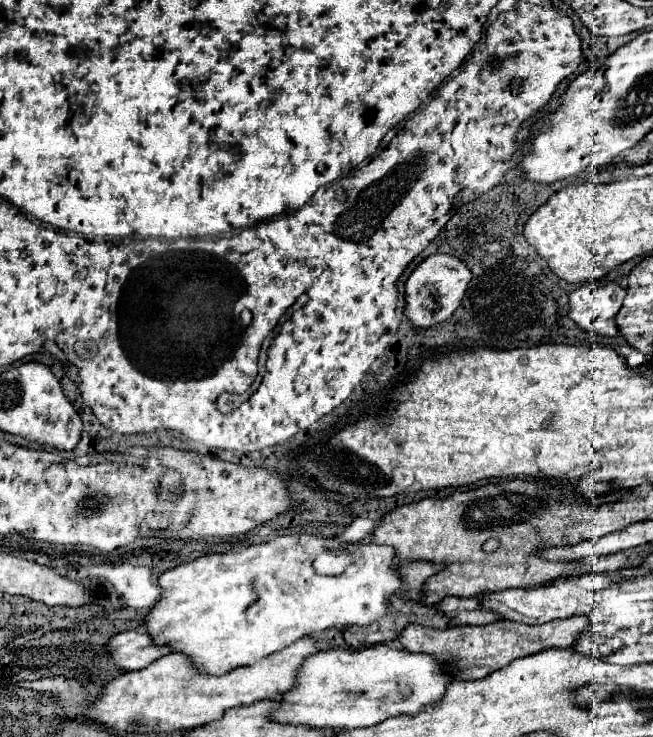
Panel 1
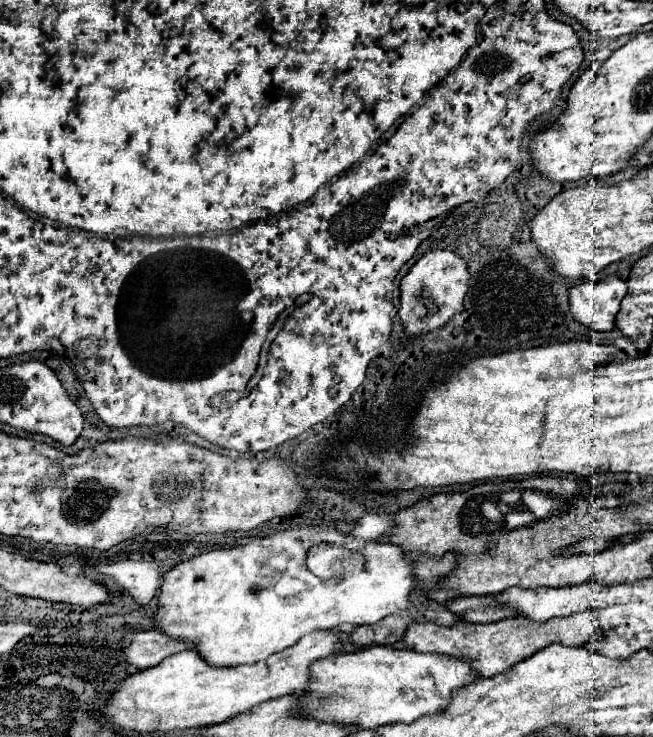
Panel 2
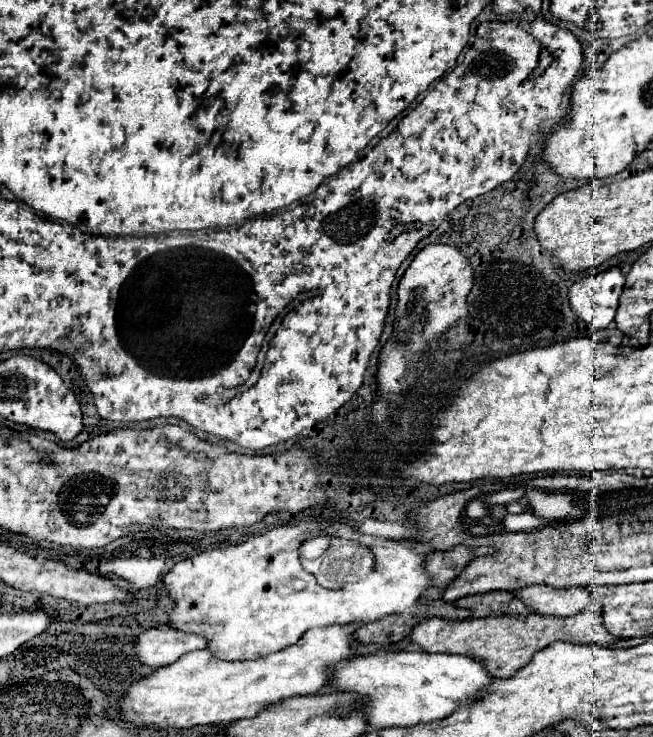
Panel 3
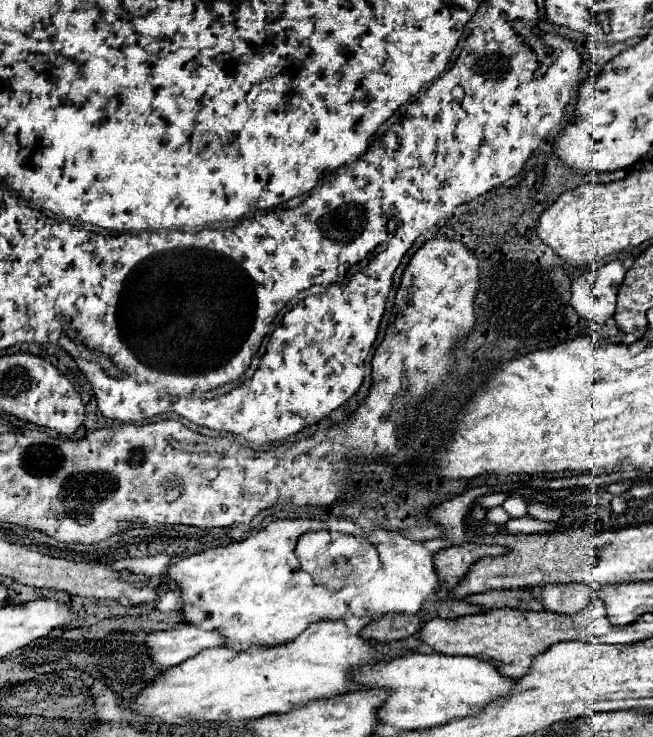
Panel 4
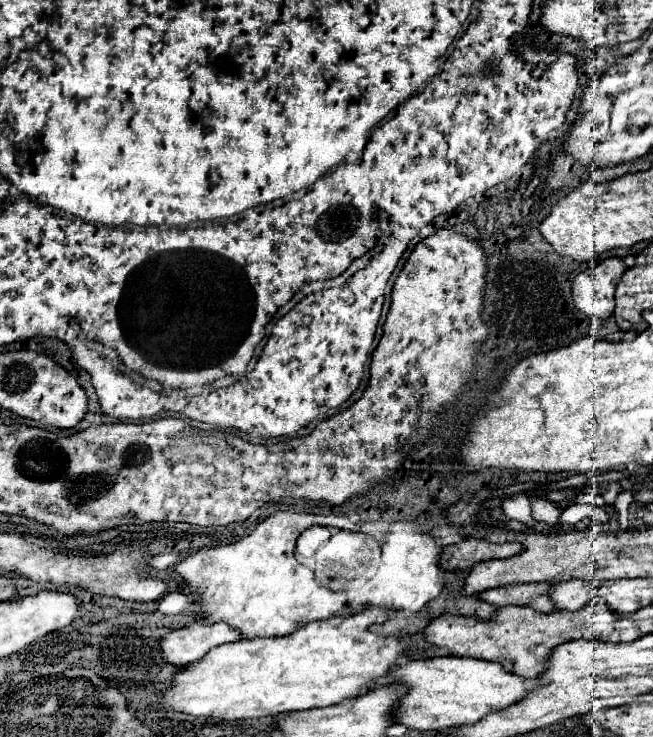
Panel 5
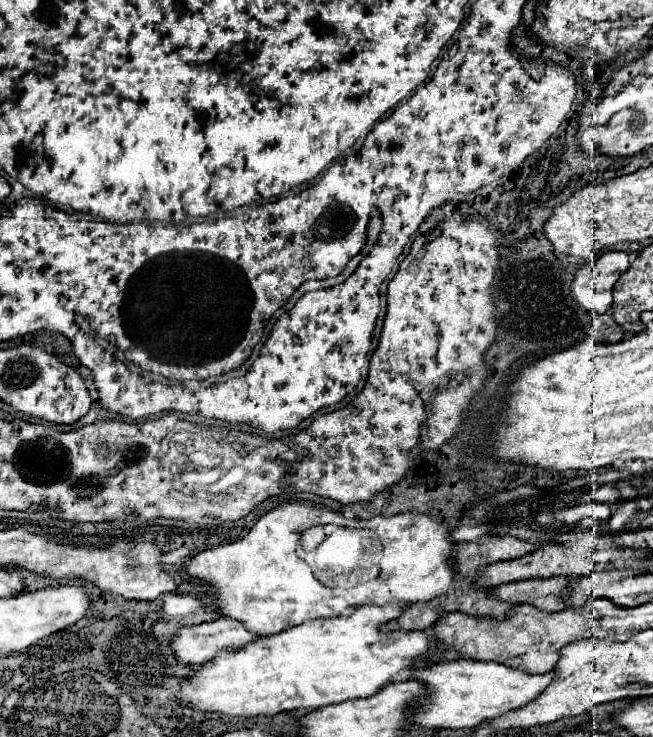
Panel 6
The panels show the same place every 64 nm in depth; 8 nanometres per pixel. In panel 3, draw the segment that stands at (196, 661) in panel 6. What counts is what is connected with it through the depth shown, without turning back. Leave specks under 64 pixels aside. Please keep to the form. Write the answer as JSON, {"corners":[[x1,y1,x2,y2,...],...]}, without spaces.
{"corners":[[170,626,146,630,134,640,134,644,136,644,134,652,138,660,150,668,166,666,178,660,186,652,206,648,206,640,202,636,178,632]]}

